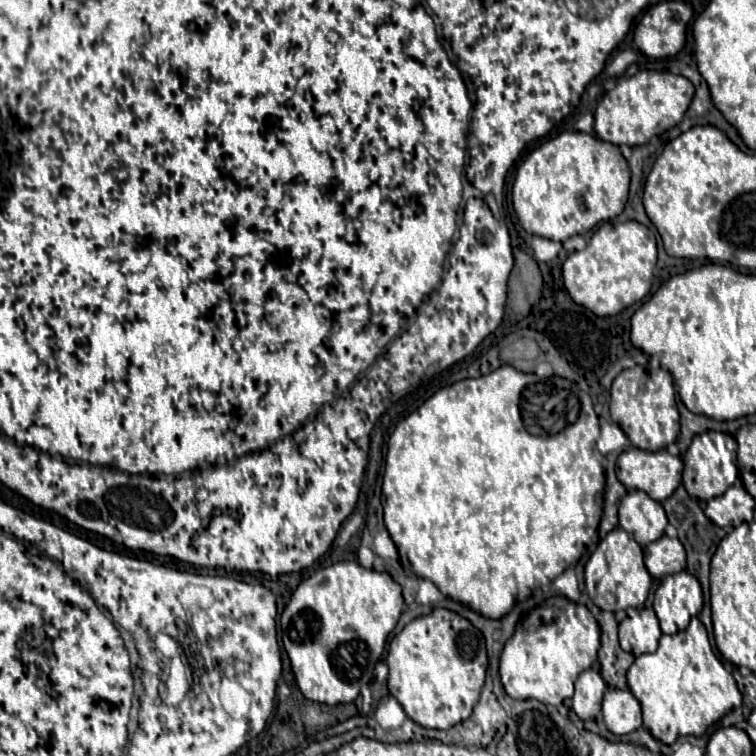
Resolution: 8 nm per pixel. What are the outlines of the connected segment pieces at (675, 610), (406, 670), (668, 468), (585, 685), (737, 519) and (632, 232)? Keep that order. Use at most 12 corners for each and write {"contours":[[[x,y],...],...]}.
{"contours":[[[686,570],[654,594],[664,634],[682,632],[702,610],[700,582]],[[434,608],[390,640],[388,690],[424,728],[468,720],[482,632]],[[628,448],[616,476],[628,490],[666,500],[682,482],[682,458]],[[600,672],[576,680],[572,710],[582,718],[602,714],[606,684]],[[740,484],[704,512],[716,526],[752,522],[754,500]],[[606,222],[567,253],[564,286],[596,316],[651,290],[656,236]]]}

